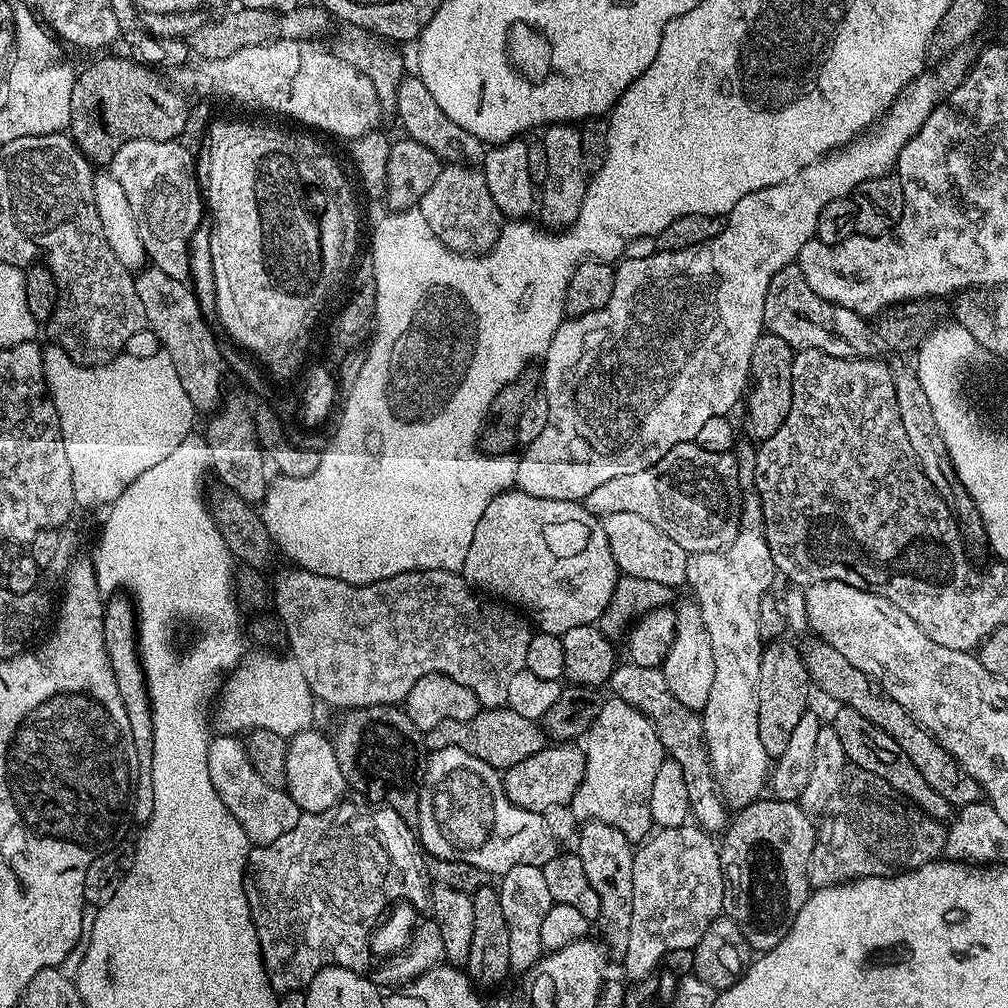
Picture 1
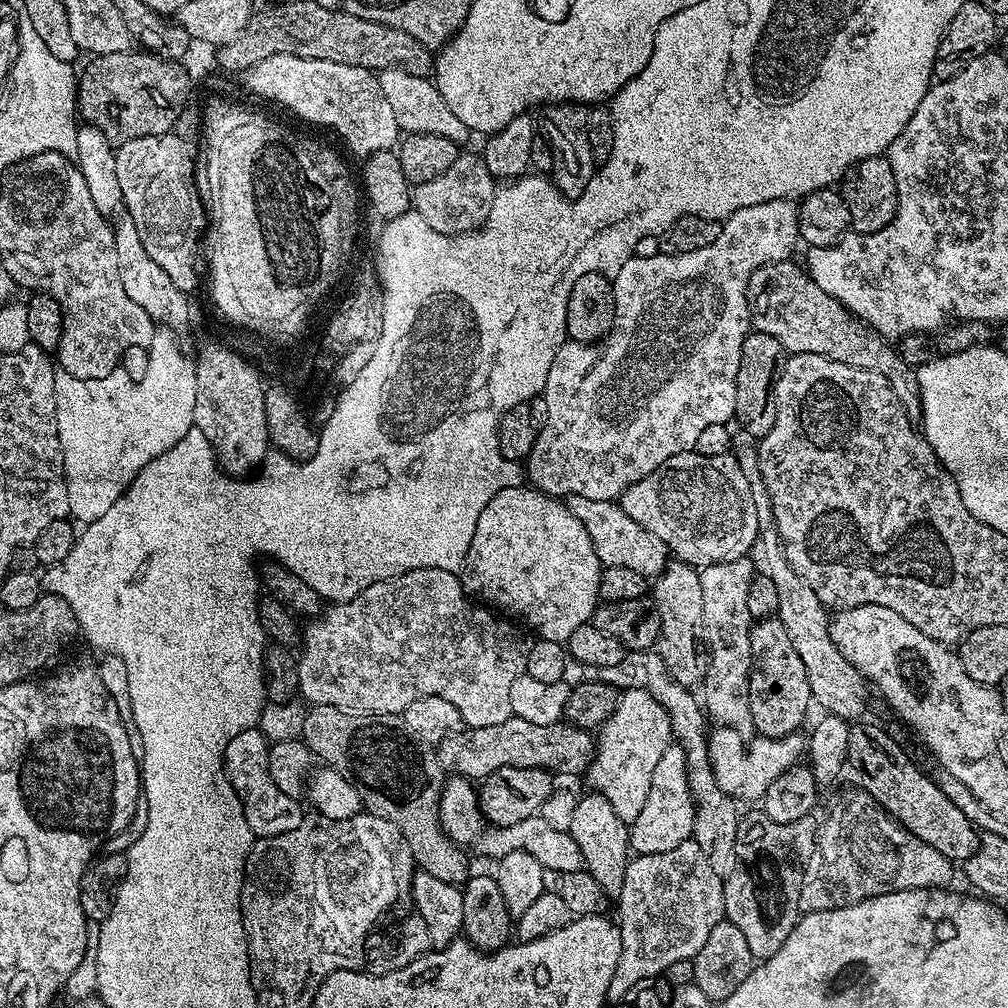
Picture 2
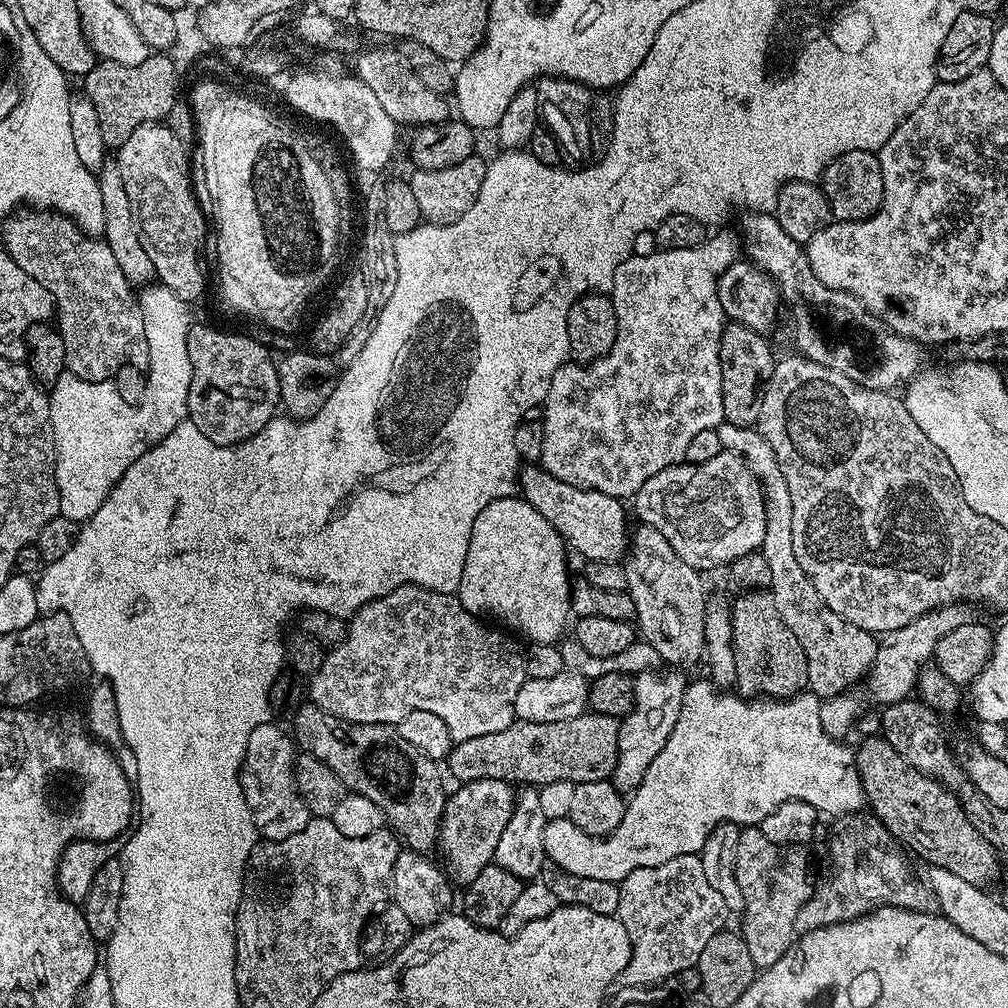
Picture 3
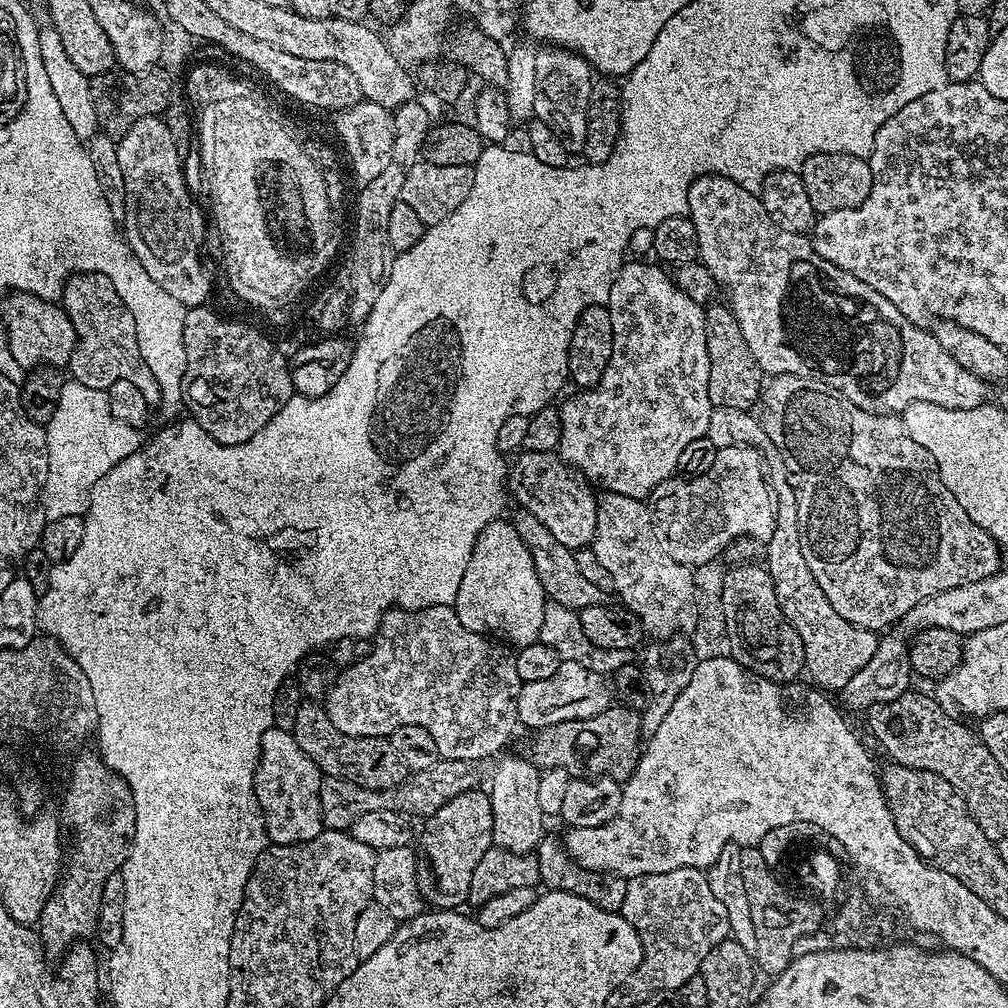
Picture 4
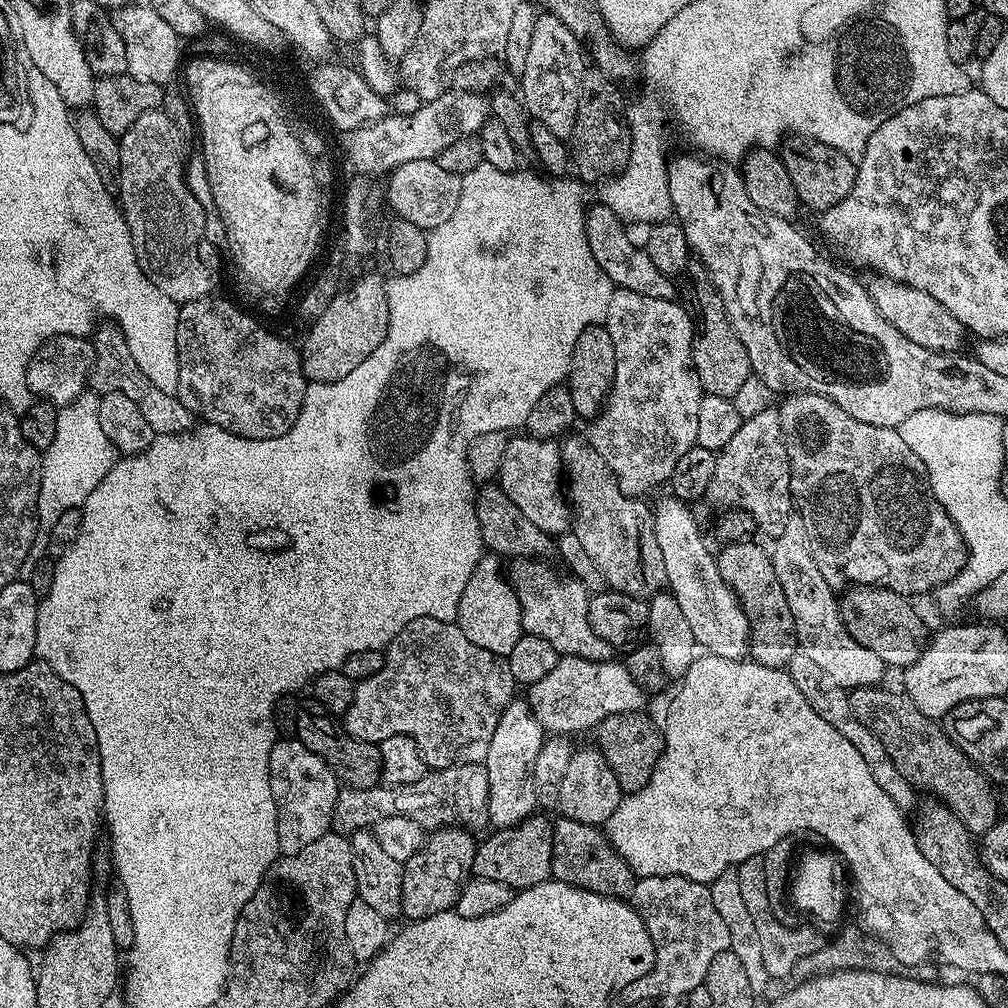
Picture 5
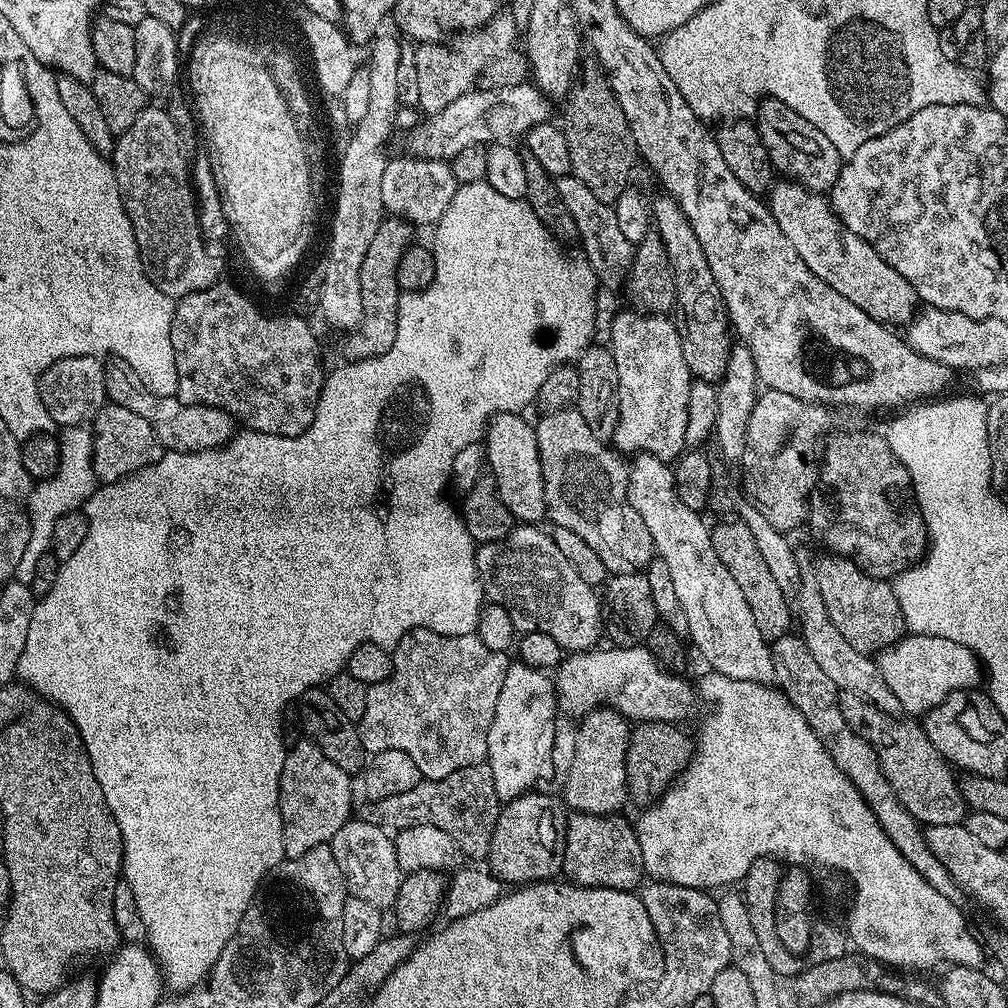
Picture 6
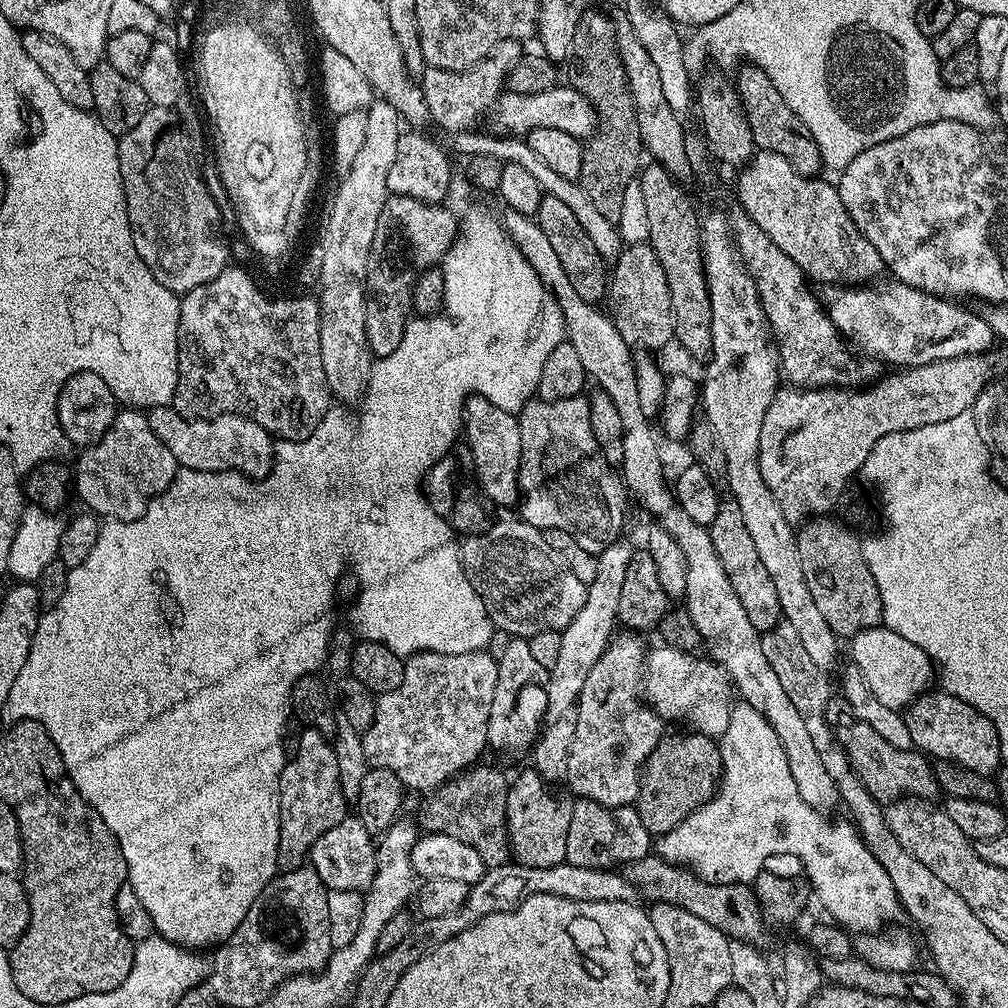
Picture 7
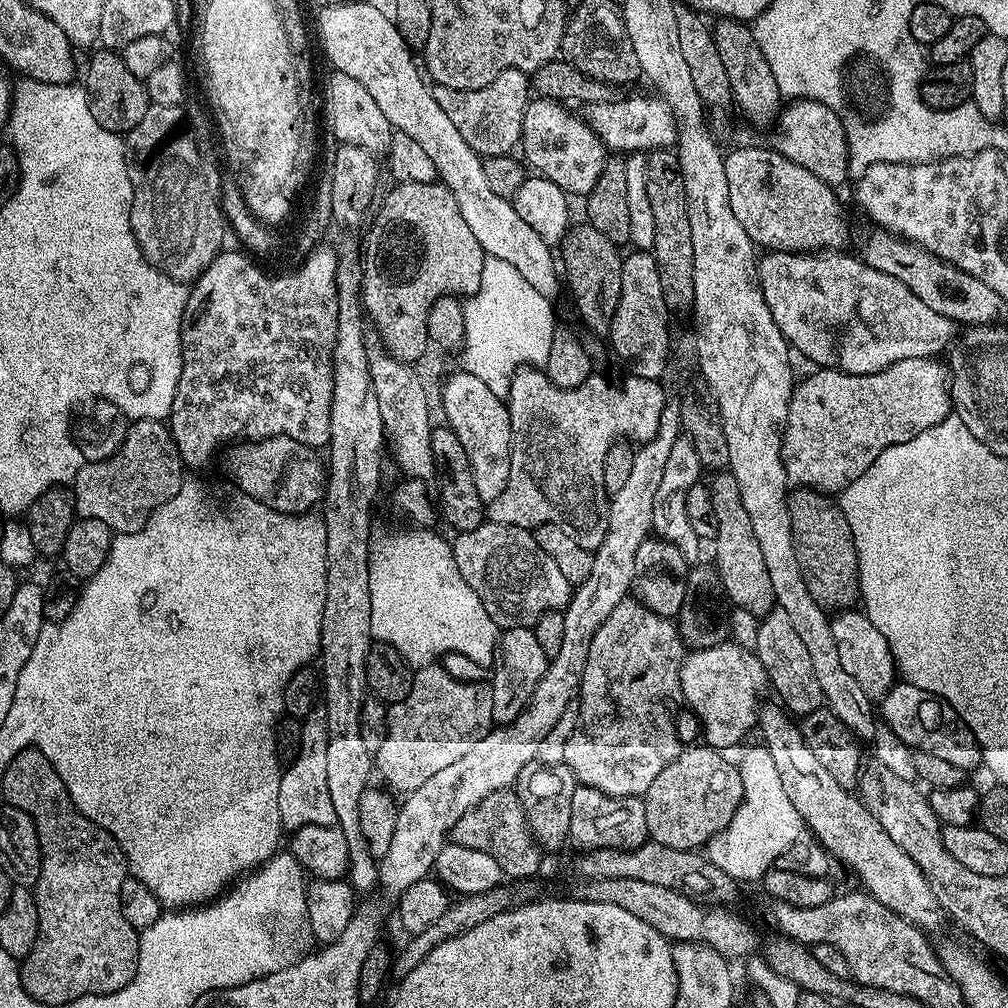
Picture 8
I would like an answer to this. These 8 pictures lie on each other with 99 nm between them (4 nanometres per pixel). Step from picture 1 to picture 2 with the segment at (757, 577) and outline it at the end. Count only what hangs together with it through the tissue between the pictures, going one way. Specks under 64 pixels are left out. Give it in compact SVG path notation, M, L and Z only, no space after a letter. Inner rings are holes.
M748 558L727 560L699 569L699 574L702 582L702 635L708 649L708 669L702 681L702 707L713 725L735 728L744 734L752 728L750 634L754 619L747 605L747 595L754 577L754 565Z

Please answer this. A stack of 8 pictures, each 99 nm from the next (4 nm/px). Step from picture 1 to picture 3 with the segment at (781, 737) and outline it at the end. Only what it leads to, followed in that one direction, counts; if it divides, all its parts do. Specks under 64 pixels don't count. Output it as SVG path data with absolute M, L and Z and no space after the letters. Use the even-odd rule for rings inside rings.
M741 591L741 596L731 601L732 610L732 645L736 651L735 691L745 698L756 698L763 694L768 698L787 698L808 688L808 663L802 650L802 642L794 638L790 626L782 622L778 606L774 606L771 591Z

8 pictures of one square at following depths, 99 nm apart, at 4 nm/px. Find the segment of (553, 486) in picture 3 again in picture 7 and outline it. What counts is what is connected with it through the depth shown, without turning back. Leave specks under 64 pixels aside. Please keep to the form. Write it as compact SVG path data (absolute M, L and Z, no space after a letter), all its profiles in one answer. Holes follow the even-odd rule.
M470 396L464 404L463 435L468 435L472 447L472 464L476 467L475 483L479 491L493 505L508 508L520 500L520 459L522 458L522 434L519 419L513 413L494 406L486 396Z

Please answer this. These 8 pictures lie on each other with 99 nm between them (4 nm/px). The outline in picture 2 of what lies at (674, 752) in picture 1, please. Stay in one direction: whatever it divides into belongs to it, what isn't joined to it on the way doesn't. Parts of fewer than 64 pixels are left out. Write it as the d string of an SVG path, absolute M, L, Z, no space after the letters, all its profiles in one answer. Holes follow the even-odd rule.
M625 651L622 662L614 666L586 666L585 664L569 663L567 675L573 676L573 681L597 680L606 682L606 686L614 686L617 690L625 688L641 688L654 698L666 710L672 727L672 738L684 751L684 761L688 769L686 778L688 788L692 792L692 802L696 805L692 839L696 841L702 854L710 862L710 866L721 876L729 876L732 872L732 862L736 859L737 832L742 819L741 813L736 813L737 801L726 795L718 786L716 775L708 753L709 731L705 728L706 713L691 687L677 682L666 670L666 662L662 662L659 651Z

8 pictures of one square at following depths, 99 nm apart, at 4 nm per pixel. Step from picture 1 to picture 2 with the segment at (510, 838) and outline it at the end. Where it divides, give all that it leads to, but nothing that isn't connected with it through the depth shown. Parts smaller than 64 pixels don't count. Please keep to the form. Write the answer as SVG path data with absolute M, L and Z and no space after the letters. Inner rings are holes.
M453 775L443 781L440 789L438 819L444 835L461 846L469 846L468 844L474 843L477 839L476 844L480 848L500 848L499 850L504 852L529 852L534 854L534 858L538 858L544 869L550 870L579 872L584 863L582 854L578 850L578 842L574 842L571 834L568 831L554 830L554 826L550 826L550 822L546 822L538 814L512 824L509 828L492 826L487 829L489 832L484 832L486 821L480 810L477 789L473 781L463 776Z

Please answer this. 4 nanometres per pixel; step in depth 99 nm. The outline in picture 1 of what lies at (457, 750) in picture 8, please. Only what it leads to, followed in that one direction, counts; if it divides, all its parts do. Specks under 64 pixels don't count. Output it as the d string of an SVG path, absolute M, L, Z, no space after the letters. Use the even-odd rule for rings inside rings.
M299 566L287 567L277 574L276 580L274 576L271 581L274 612L275 615L279 616L280 621L288 627L287 647L290 649L290 654L298 662L298 666L302 666L306 686L310 686L313 697L319 703L321 700L324 704L333 704L336 708L342 708L340 710L373 708L379 704L396 706L407 698L414 686L414 682L418 682L418 678L426 678L426 674L440 672L444 676L454 678L454 682L458 682L470 689L478 698L481 709L502 708L508 703L510 681L514 678L514 674L525 671L526 650L530 647L534 635L533 625L519 611L513 610L503 603L493 602L488 598L480 598L484 600L476 601L477 593L464 581L463 575L447 572L439 568L438 570L418 570L417 572L394 574L394 578L386 578L373 584L347 584L338 578L319 576L313 572L307 572L306 569Z

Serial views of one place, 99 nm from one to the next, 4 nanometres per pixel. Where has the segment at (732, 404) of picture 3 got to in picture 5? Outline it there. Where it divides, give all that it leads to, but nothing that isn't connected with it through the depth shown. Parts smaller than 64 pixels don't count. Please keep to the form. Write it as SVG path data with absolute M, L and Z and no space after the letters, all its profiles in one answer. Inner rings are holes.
M699 262L689 263L686 269L688 281L682 284L682 296L690 303L694 313L692 329L692 365L698 374L701 389L710 396L739 397L748 376L753 375L752 363L746 354L746 346L742 346L742 338L734 334L734 326L730 326L730 318L726 314L726 306L722 302L722 294L713 286L708 271Z

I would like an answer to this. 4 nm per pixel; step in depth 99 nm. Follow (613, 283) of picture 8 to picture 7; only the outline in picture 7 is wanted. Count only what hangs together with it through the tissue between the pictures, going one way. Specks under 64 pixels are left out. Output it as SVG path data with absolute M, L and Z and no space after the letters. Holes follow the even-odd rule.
M541 195L534 221L550 241L562 270L566 270L566 278L570 278L574 294L578 294L578 298L582 298L586 304L599 305L605 299L608 290L610 268L602 255L598 254L597 247L593 245L585 227L578 222L570 207L553 195Z

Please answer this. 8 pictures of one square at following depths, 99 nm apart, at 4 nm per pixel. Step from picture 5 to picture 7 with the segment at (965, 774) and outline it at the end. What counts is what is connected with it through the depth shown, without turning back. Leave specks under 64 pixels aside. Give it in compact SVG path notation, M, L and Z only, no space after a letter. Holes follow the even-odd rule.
M832 695L826 706L826 722L832 727L836 741L846 750L852 767L875 800L891 802L911 798L932 802L937 799L935 796L941 795L934 764L929 757L919 750L898 750L890 746L890 742L886 742L886 738L882 738L873 727L859 720L849 708L848 701L839 695Z

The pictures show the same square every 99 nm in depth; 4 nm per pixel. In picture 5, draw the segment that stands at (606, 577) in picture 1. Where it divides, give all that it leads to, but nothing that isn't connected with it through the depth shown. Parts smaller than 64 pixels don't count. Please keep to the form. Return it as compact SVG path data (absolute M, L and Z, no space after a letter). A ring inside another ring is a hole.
M495 554L481 555L478 566L474 566L474 574L470 574L470 582L466 582L466 590L462 590L454 623L460 627L462 634L466 634L466 638L470 638L470 642L474 642L474 646L482 646L482 650L490 650L490 654L507 658L510 650L514 650L514 645L518 643L518 638L525 635L525 630L522 626L522 610L515 590L512 589L511 583L500 584L500 576L502 580L500 564L502 564L501 557Z

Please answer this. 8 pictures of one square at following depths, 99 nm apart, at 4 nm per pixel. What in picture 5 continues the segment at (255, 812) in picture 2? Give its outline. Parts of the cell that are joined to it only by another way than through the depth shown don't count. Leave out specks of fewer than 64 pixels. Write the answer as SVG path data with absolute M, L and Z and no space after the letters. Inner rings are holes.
M295 738L277 739L270 750L270 790L278 810L278 846L283 855L298 854L298 850L306 850L310 842L318 842L332 831L334 802L341 787L334 770L314 750L306 750Z

